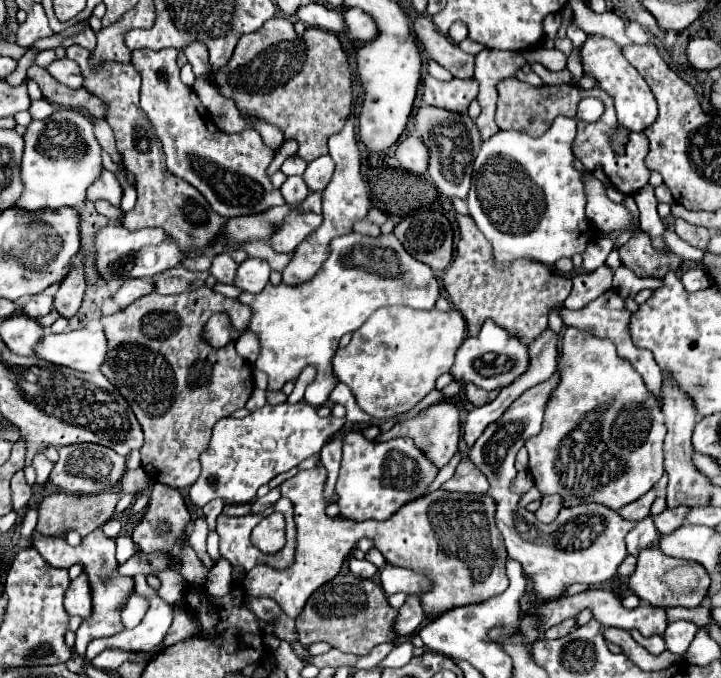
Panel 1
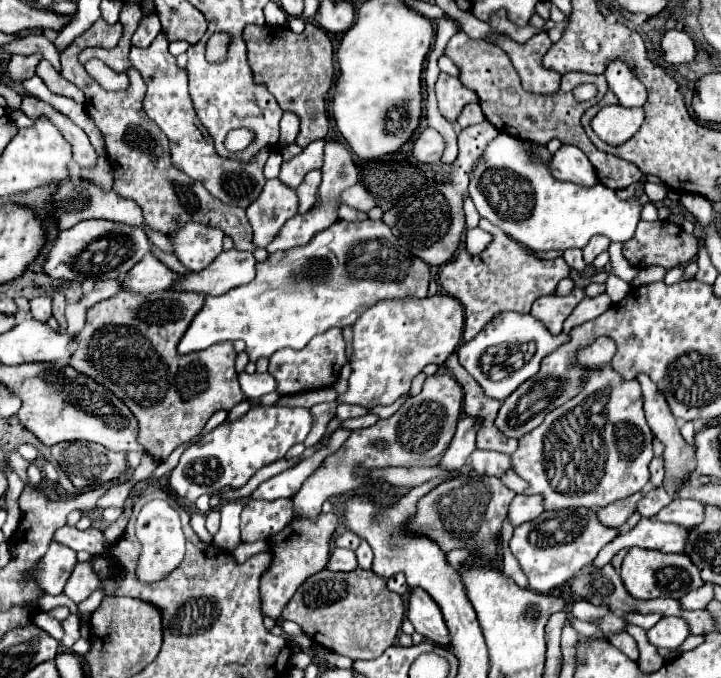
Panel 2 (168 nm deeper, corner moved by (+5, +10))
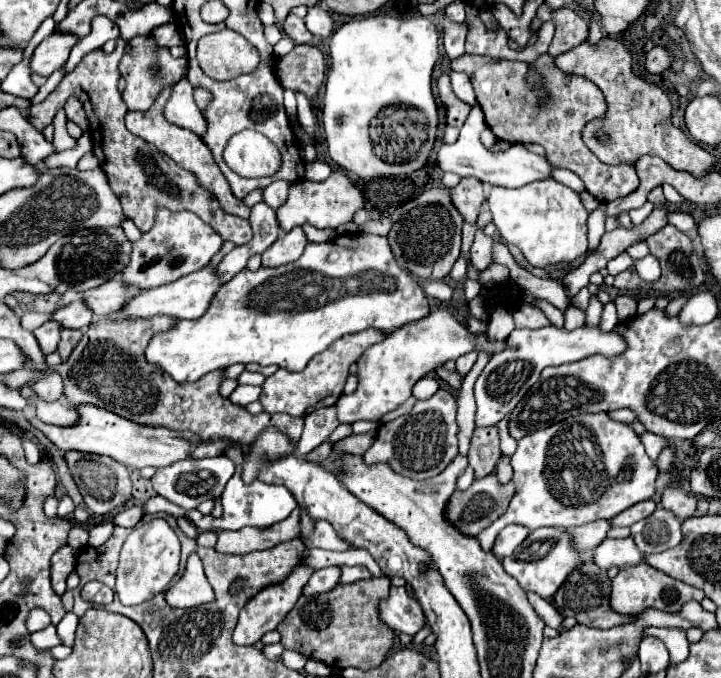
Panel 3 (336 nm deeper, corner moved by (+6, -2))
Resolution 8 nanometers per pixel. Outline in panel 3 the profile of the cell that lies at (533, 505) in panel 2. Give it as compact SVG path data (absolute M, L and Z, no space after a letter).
M521 524L505 526L493 544L493 554L499 558L509 556L527 536L529 536L529 528L525 528Z

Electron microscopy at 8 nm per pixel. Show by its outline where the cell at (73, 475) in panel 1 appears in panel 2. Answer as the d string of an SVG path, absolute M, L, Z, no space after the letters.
M58 444L52 448L52 458L78 490L114 482L126 470L126 454L106 450L100 444Z

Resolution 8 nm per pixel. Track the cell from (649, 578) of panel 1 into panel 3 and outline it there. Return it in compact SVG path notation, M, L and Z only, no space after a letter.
M641 562L631 568L621 568L611 582L611 604L613 604L613 610L621 614L641 614L647 608L655 608L663 612L679 612L683 604L691 600L701 602L703 598L705 594L699 588L693 588L681 580L675 580L665 572L649 566L647 562Z

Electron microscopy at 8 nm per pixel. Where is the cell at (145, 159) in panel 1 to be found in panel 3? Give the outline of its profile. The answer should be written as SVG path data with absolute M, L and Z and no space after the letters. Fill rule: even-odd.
M119 40L117 48L111 54L107 54L103 48L87 54L75 66L75 70L69 72L61 80L61 84L43 102L31 106L33 118L29 122L33 126L37 126L37 130L43 128L45 124L49 124L55 118L57 110L63 108L69 96L77 96L85 106L85 114L87 114L87 120L91 126L89 132L91 132L91 140L93 140L93 154L99 158L101 170L107 174L111 190L121 200L123 212L133 220L133 224L141 232L149 232L153 228L157 208L167 208L171 212L189 210L189 212L195 212L201 220L205 220L211 228L215 228L223 240L229 240L235 246L247 244L251 240L249 220L243 220L239 216L223 212L219 208L215 196L205 192L197 184L197 180L193 180L191 172L177 168L177 164L173 164L173 160L169 160L169 156L165 152L161 152L157 146L141 140L139 136L133 136L125 128L123 118L125 118L127 106L121 98L121 92L117 90L118 65L121 56L123 56L123 48L125 48L125 40ZM97 138L99 138L99 144L97 144Z

